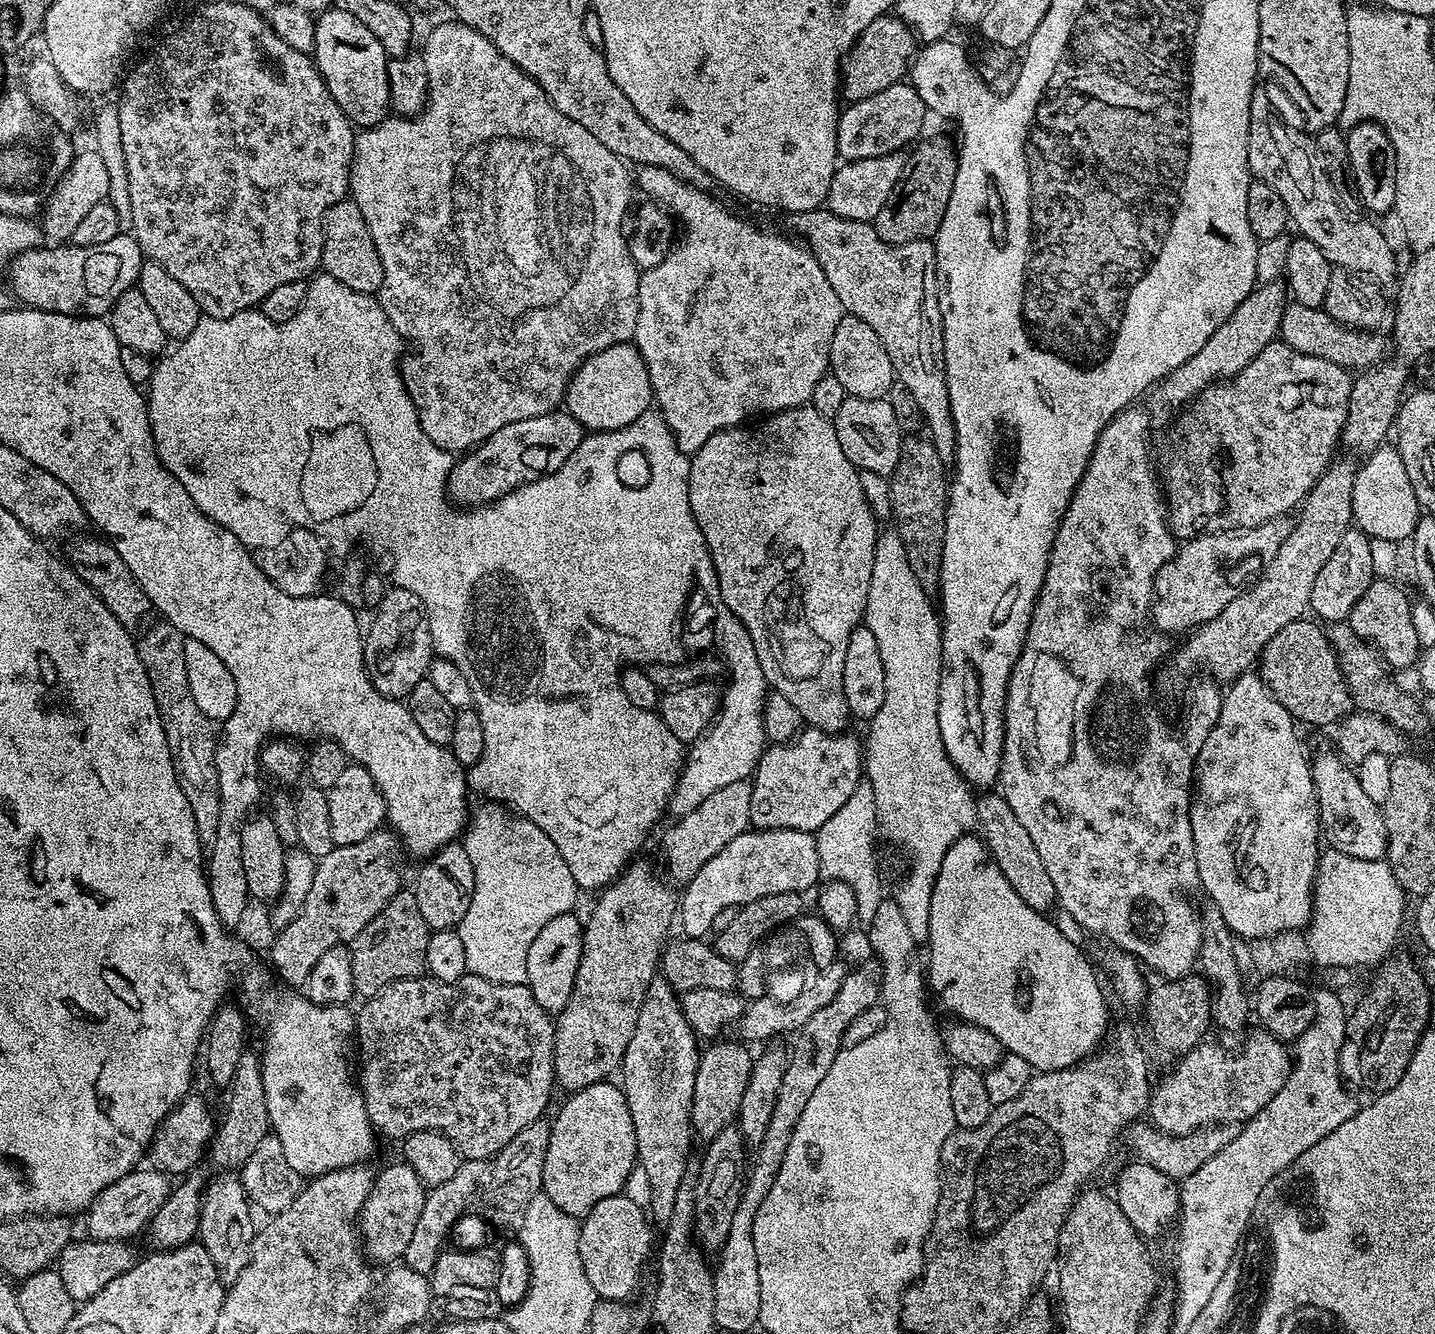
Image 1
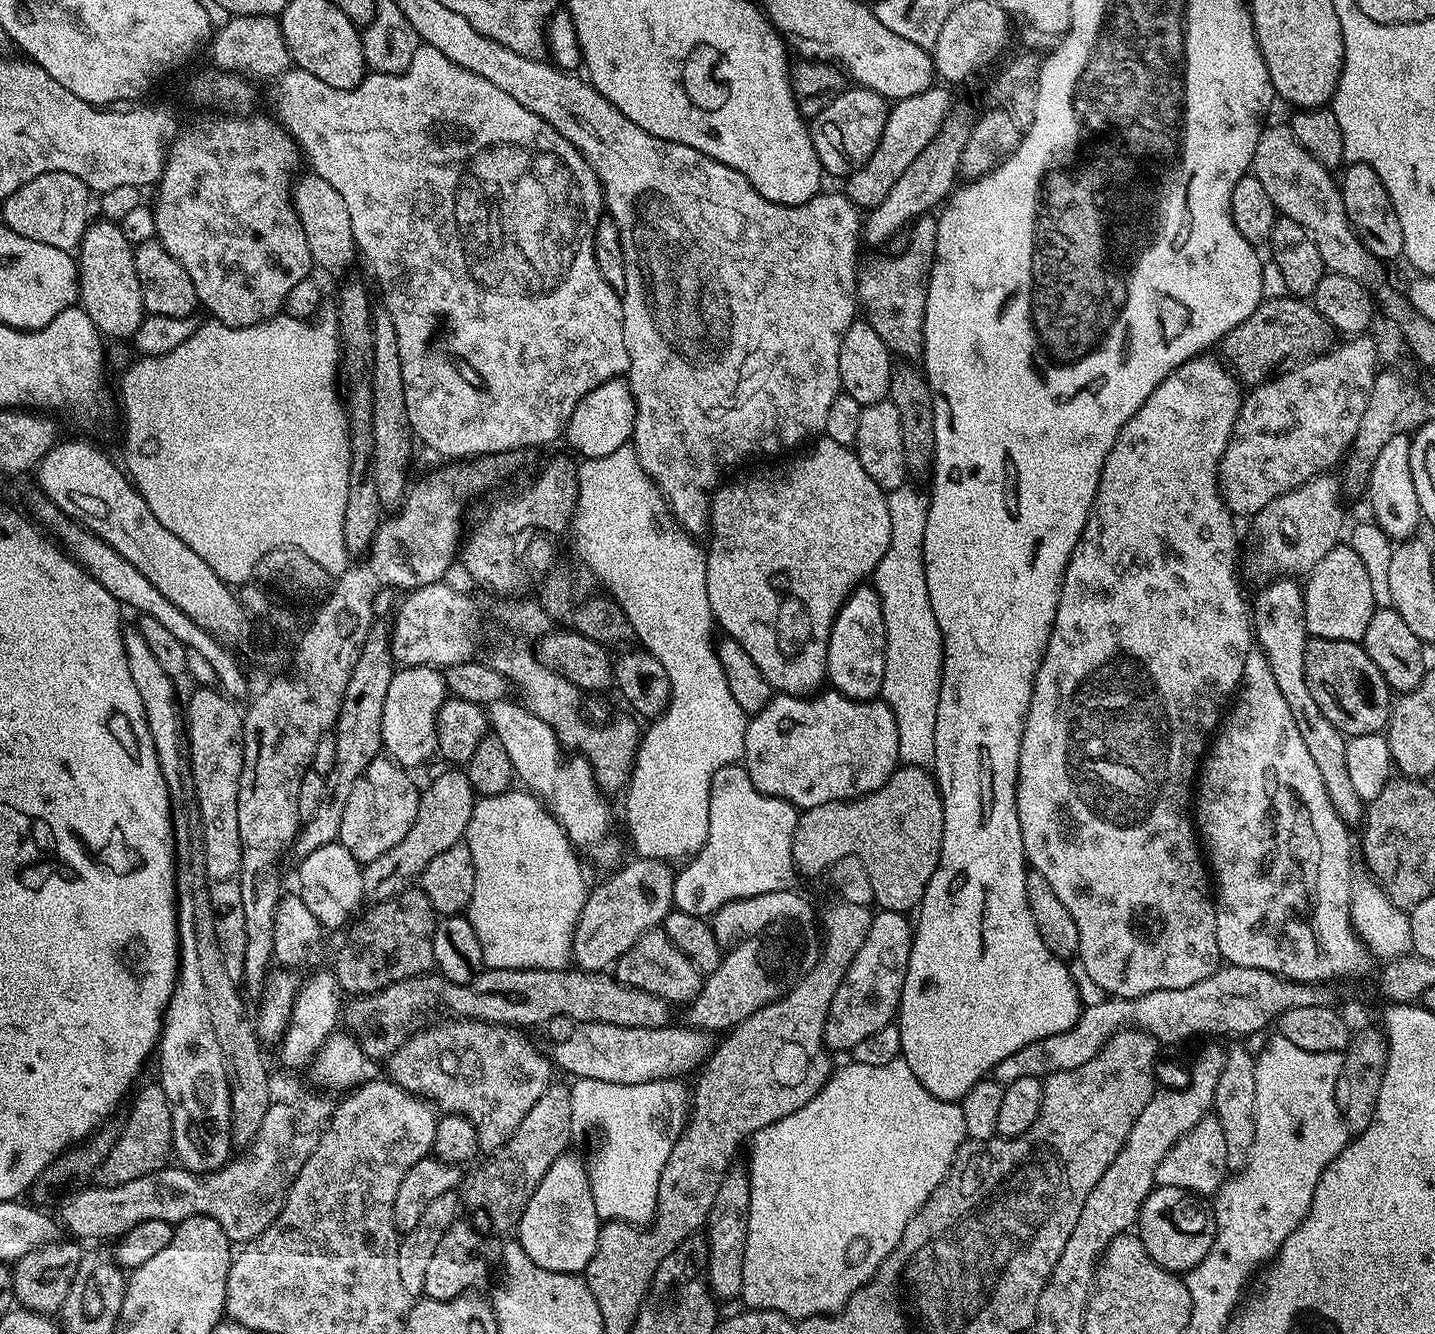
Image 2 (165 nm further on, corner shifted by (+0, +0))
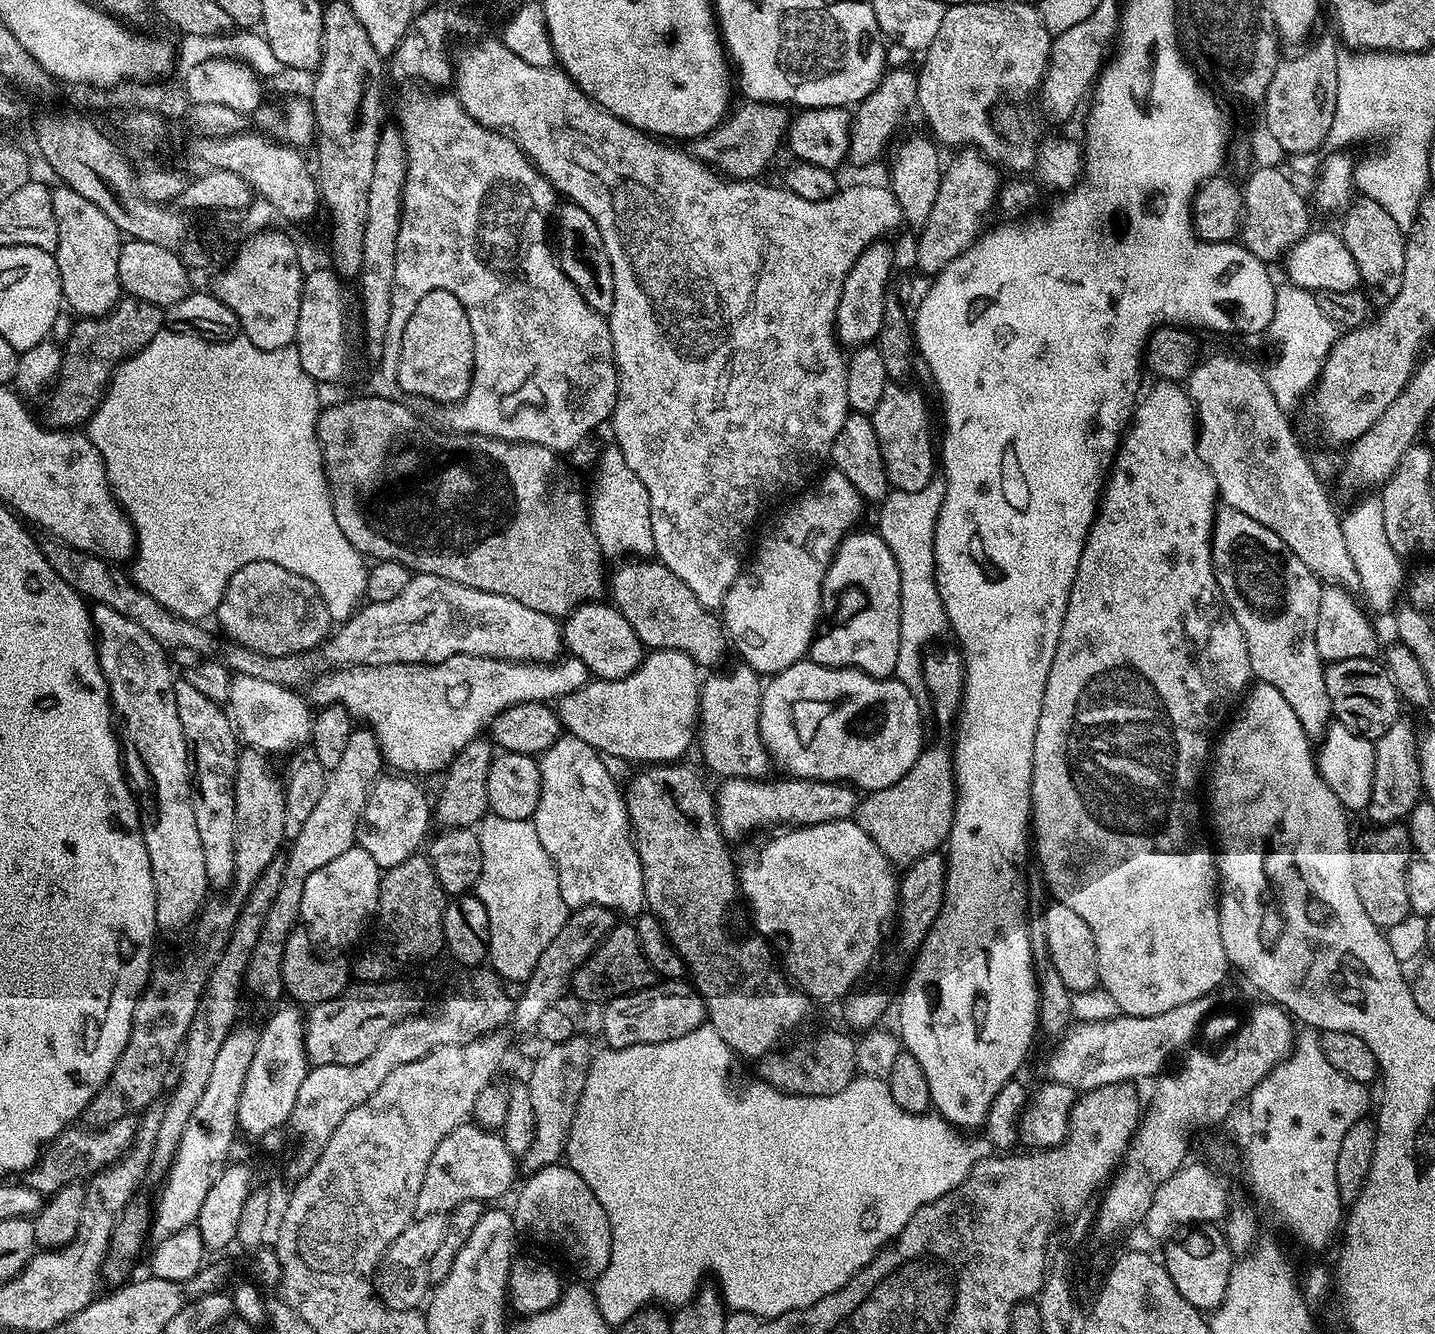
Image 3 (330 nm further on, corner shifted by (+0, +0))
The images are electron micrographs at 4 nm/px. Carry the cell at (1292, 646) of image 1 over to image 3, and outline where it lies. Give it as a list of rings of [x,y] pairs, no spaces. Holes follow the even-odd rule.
[[[1348,658],[1346,660],[1333,660],[1325,667],[1326,694],[1330,694],[1330,706],[1333,717],[1342,725],[1349,728],[1354,734],[1370,741],[1377,741],[1394,726],[1396,720],[1401,719],[1402,701],[1396,692],[1394,682],[1388,676],[1387,667],[1376,658]]]

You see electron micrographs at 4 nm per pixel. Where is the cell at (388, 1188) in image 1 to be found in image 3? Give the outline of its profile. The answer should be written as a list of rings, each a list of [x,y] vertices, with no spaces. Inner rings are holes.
[[[475,1122],[459,1124],[446,1134],[446,1138],[442,1138],[442,1142],[438,1142],[426,1166],[426,1178],[422,1178],[422,1186],[418,1190],[416,1216],[444,1216],[462,1206],[462,1202],[471,1200],[499,1201],[496,1200],[499,1196],[513,1191],[516,1176],[517,1157],[508,1149],[499,1131],[482,1128]]]

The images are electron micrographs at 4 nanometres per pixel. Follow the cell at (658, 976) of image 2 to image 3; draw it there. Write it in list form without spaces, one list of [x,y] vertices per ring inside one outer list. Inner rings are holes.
[[[628,922],[620,923],[601,940],[599,946],[588,955],[586,962],[578,966],[578,970],[572,976],[571,995],[576,995],[580,1000],[607,1002],[615,996],[628,996],[631,992],[649,988],[654,983],[652,967],[642,954],[635,927]]]

